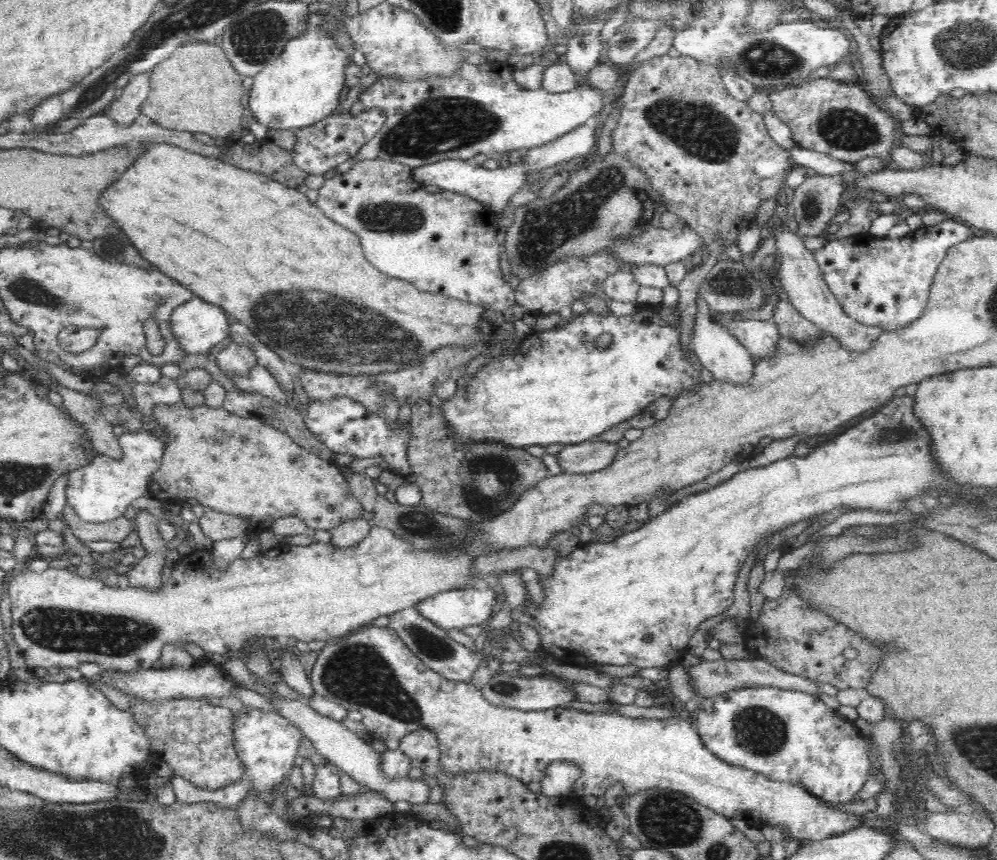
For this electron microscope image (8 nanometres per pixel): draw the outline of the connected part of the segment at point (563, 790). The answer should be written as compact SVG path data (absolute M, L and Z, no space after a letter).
M560 760L552 762L547 768L542 783L542 794L549 798L570 796L573 786L580 779L580 768L572 762Z

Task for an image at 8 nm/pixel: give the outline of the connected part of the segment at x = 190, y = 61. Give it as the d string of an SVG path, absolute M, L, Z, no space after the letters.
M188 41L178 46L168 60L152 68L148 75L150 90L148 98L142 103L141 114L148 116L160 126L170 130L202 132L209 134L212 138L223 139L242 127L244 114L240 102L246 92L242 85L243 76L228 60L222 46L214 42Z

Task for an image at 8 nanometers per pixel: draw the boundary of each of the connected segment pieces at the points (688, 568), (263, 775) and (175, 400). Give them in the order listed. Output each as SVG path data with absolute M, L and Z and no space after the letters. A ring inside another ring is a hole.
M915 396L892 398L886 406L879 408L880 412L858 422L857 425L849 428L846 432L838 435L831 441L826 441L818 445L805 457L792 454L788 458L784 458L784 460L769 464L768 466L739 471L731 478L722 481L708 490L681 498L681 500L675 505L672 505L665 513L659 514L649 521L644 522L640 528L633 532L623 534L608 543L598 542L596 544L579 545L572 552L566 554L564 558L556 559L552 574L550 576L539 576L538 578L542 589L546 592L546 600L542 600L542 604L532 604L527 599L527 595L525 601L519 606L520 612L536 618L535 629L540 634L540 642L542 642L540 648L542 648L542 651L546 655L551 655L555 659L560 660L562 664L566 664L566 658L572 664L572 656L584 656L594 666L597 664L614 664L618 666L633 664L641 668L665 667L672 660L678 659L676 652L686 650L688 641L694 636L694 633L699 629L698 627L702 622L713 616L718 616L718 614L723 613L733 605L735 600L733 591L735 582L753 548L763 539L782 531L787 525L809 520L819 514L829 514L832 510L842 506L847 507L847 511L852 508L885 512L890 511L890 506L893 502L905 502L907 499L915 497L925 503L933 497L940 499L940 501L943 500L941 497L945 497L945 502L949 503L952 499L944 495L942 491L944 489L958 489L960 486L956 485L956 483L948 483L946 481L947 478L944 475L940 475L940 471L934 466L934 462L930 458L930 435L922 427L922 424L918 423L918 419L914 415L914 404ZM895 412L902 413L903 417L901 420L896 420L892 417Z
M247 706L248 712L234 715L232 722L233 740L239 760L244 764L243 778L220 791L209 792L194 786L190 781L178 775L170 778L176 801L182 804L214 803L226 810L238 810L246 798L254 798L260 794L270 794L282 780L290 774L290 770L299 762L297 751L305 735L288 719L278 713L265 712L260 708Z
M161 375L154 384L135 383L133 386L133 394L136 400L136 409L150 420L152 418L152 407L156 404L164 404L173 406L180 404L180 392L177 380L172 380Z

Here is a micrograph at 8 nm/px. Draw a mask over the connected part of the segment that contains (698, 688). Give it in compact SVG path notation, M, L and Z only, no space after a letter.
M721 658L714 661L704 661L685 669L685 672L694 682L695 696L701 695L704 698L722 694L729 690L736 690L744 687L763 687L773 686L784 690L795 690L807 692L810 695L818 697L822 694L822 688L812 682L811 679L804 676L788 674L783 670L778 670L774 665L764 661L764 659L744 658L744 660Z

